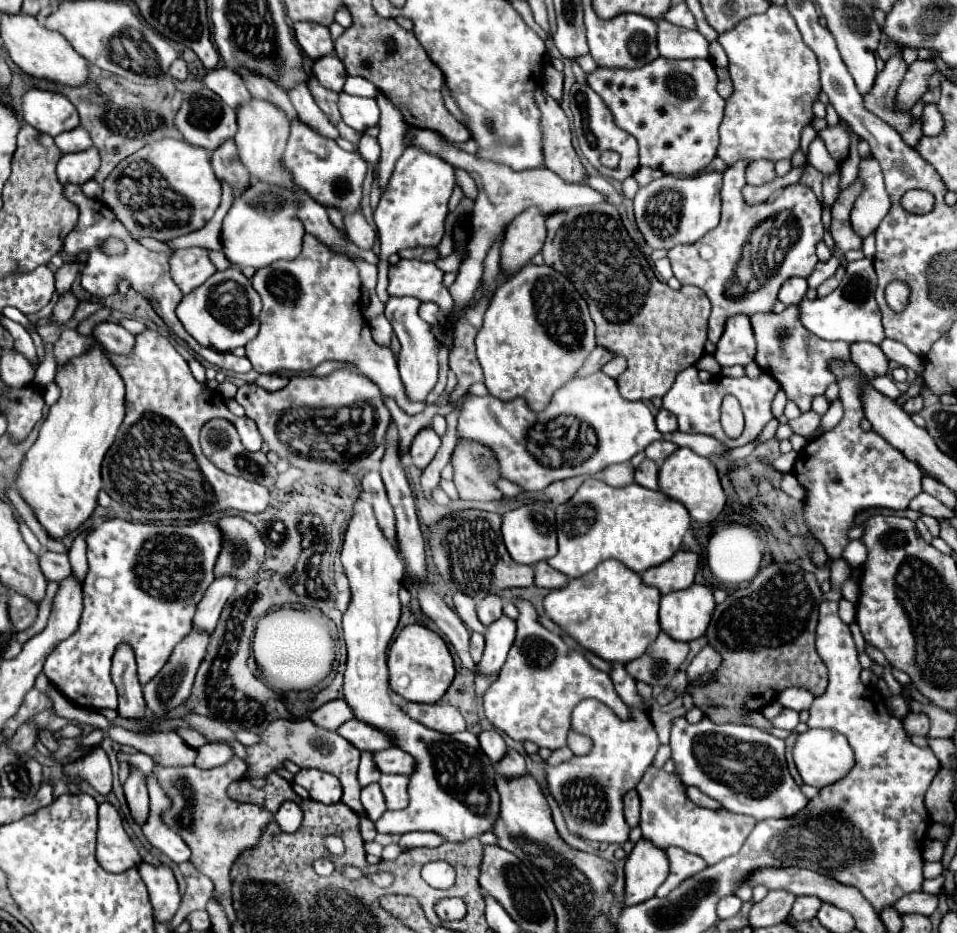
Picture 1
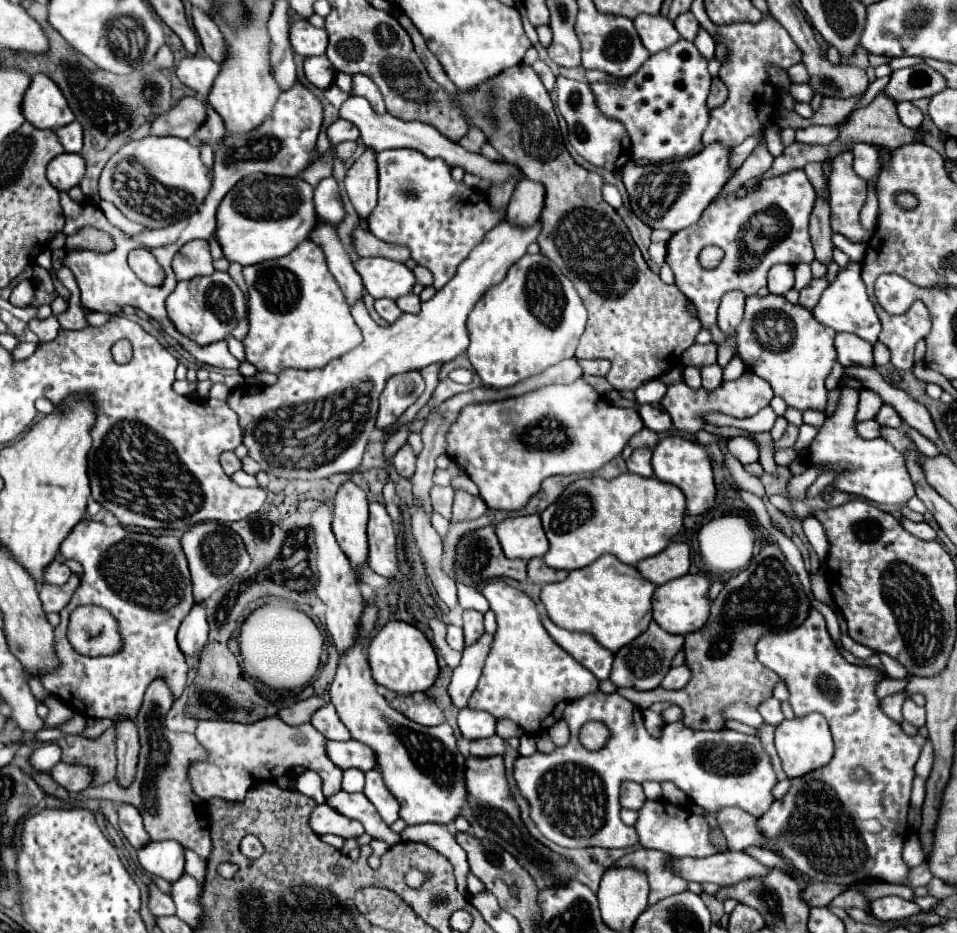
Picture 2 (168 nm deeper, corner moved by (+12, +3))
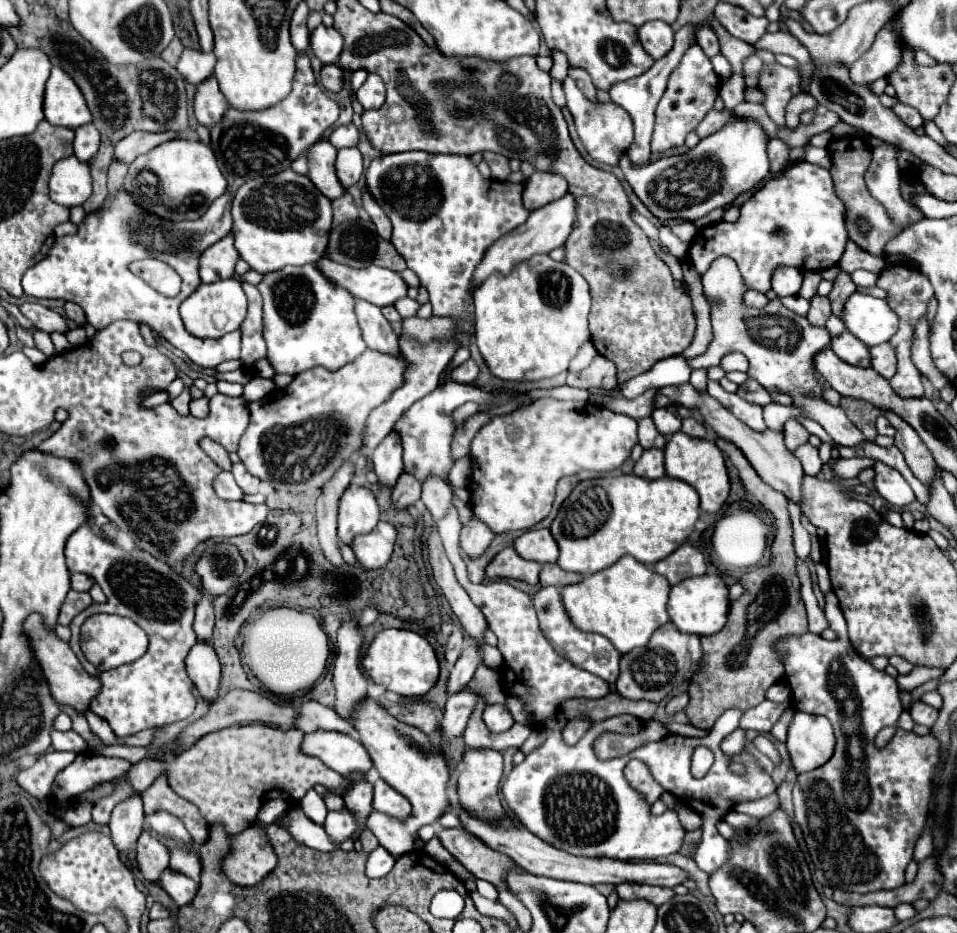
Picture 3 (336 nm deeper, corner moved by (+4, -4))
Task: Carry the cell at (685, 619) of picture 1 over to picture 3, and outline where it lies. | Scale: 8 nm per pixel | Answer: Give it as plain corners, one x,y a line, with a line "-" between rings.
702,575
694,579
686,579
680,585
670,589
668,599
668,615
680,633
696,633
696,635
714,635
726,623
728,613
728,587
720,575

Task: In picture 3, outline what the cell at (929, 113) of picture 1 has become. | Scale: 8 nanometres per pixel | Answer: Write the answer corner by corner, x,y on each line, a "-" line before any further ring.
898,103
898,105
894,107
894,113
898,113
898,117
902,117
902,121
904,121
908,127
912,127
912,129
916,129
916,127
922,127
922,125
924,125
922,115
920,115
914,107
910,107
910,105

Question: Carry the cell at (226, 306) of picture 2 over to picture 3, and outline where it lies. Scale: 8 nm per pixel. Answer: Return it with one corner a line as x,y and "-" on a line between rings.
230,277
208,285
198,285
198,289
180,305
180,317
192,335
202,339
220,339
230,331
236,331
246,317
246,295
242,293
240,281

